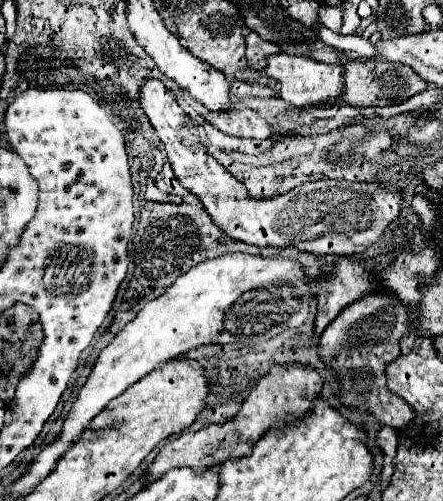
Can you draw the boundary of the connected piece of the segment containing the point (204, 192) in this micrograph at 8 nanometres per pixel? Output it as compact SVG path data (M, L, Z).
M149 79L145 87L141 87L141 107L147 113L151 125L155 127L159 139L163 141L171 167L175 171L175 177L179 183L191 191L199 201L203 203L205 211L213 219L213 223L225 231L231 239L243 241L257 247L295 247L299 251L307 251L313 255L359 255L369 245L373 245L385 231L385 227L399 217L401 211L401 191L389 189L381 183L349 183L349 181L333 181L333 179L321 179L303 183L289 193L271 197L271 199L255 199L247 193L247 187L233 177L223 165L219 165L209 153L207 153L207 133L205 129L197 129L193 119L177 105L173 93L157 79Z

